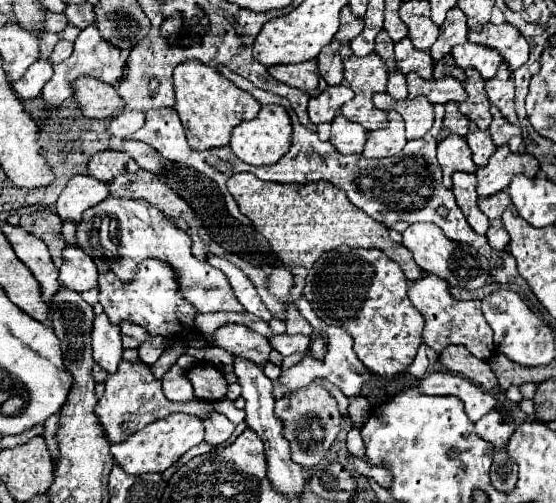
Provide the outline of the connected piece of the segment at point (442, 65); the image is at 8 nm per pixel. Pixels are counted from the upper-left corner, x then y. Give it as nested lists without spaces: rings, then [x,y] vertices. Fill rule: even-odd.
[[[447,54],[445,58],[441,58],[437,64],[435,64],[435,72],[433,72],[433,78],[443,78],[443,76],[457,76],[457,80],[465,80],[465,72],[461,68],[457,68],[455,60],[451,54]]]

